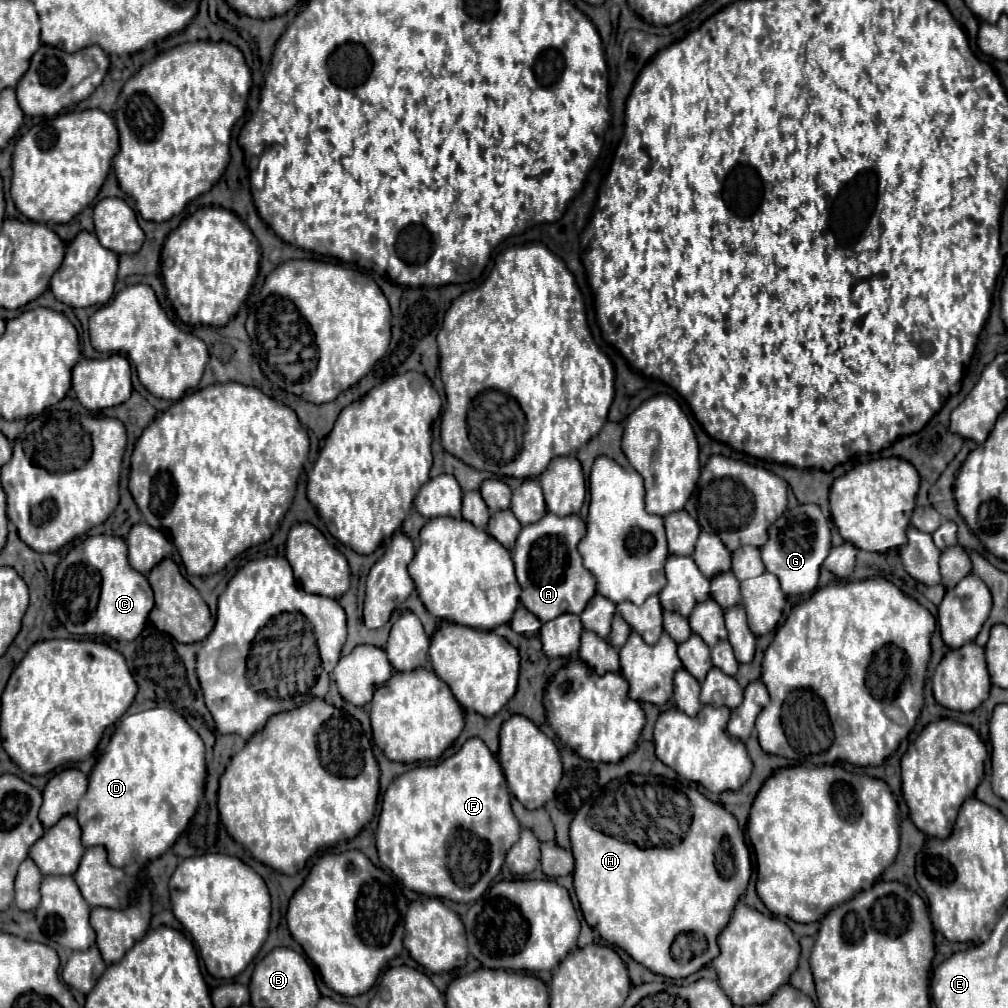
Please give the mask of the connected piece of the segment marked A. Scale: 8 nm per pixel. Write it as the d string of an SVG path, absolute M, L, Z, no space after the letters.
M548 512L538 522L524 526L520 538L516 540L512 560L516 566L518 584L522 588L520 602L526 610L532 610L532 614L536 614L536 618L540 618L542 622L558 618L566 612L580 614L588 600L596 594L596 580L582 566L582 558L576 550L584 534L586 524L578 514L560 518Z

